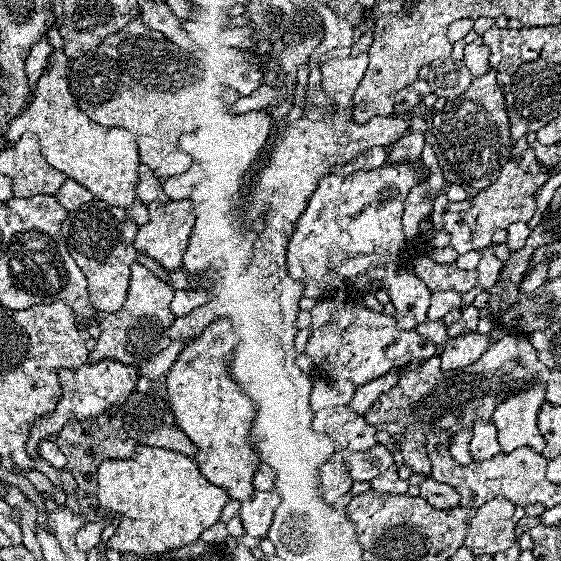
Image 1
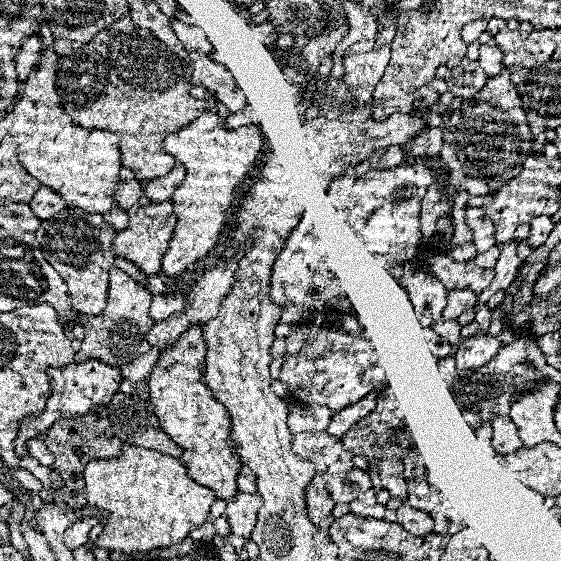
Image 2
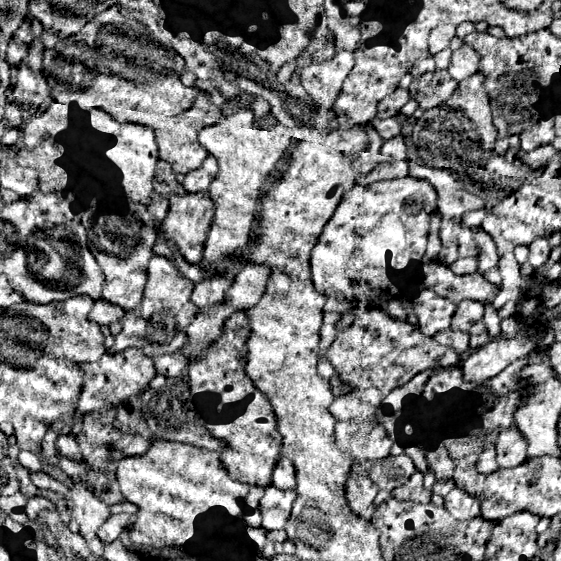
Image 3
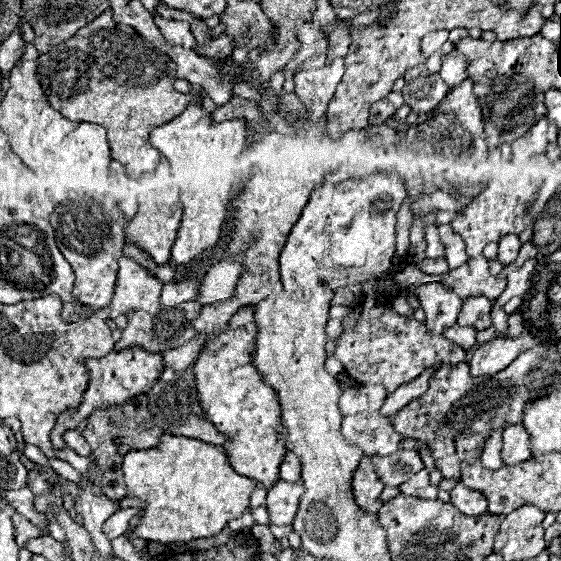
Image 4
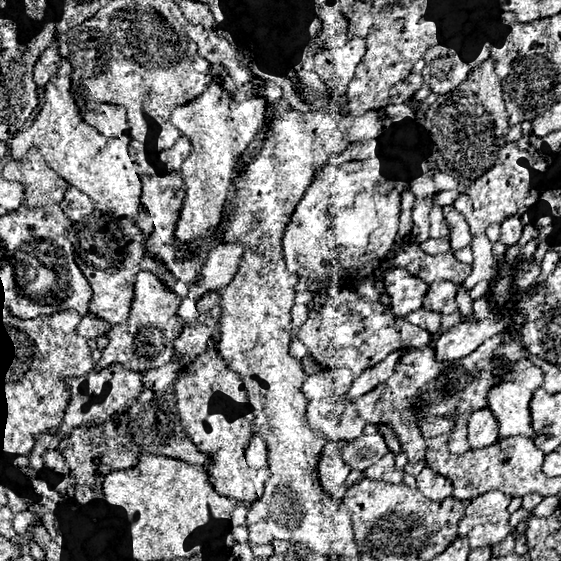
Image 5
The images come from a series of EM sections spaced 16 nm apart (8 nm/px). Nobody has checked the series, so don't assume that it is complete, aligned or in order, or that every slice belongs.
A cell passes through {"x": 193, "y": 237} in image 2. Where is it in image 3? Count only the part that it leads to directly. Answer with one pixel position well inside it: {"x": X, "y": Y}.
{"x": 248, "y": 148}

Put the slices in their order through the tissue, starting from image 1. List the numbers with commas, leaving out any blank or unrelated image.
1, 2, 4, 5, 3

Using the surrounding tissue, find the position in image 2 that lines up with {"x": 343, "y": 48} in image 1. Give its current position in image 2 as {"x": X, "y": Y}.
{"x": 367, "y": 41}

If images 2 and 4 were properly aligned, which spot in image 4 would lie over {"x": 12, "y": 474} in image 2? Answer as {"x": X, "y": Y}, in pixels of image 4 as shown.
{"x": 51, "y": 465}

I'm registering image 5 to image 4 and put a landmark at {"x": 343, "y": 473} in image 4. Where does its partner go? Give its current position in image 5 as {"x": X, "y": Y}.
{"x": 308, "y": 458}

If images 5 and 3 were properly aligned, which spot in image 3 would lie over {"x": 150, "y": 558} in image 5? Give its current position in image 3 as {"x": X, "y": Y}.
{"x": 163, "y": 544}

